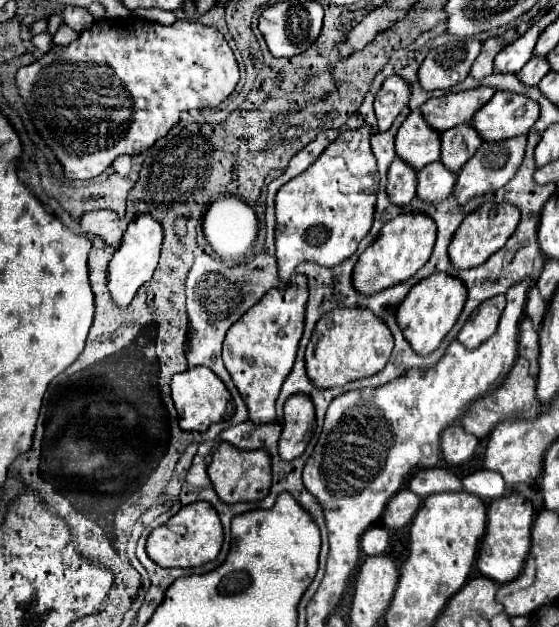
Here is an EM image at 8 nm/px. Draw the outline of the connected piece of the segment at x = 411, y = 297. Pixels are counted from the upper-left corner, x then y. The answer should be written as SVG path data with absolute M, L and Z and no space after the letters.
M436 273L434 277L428 277L426 281L420 281L416 287L410 289L402 305L396 309L396 321L404 335L404 339L410 343L414 353L426 357L448 335L448 331L454 327L454 321L462 313L462 305L466 301L466 289L462 289L462 281L452 279L444 273Z

